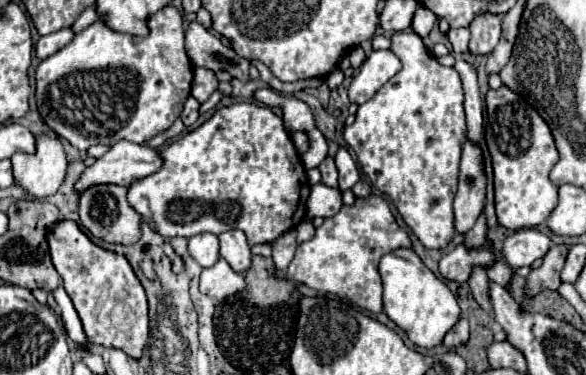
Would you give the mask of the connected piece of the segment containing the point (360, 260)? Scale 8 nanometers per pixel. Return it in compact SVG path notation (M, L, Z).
M378 195L356 197L356 201L344 205L338 215L324 219L310 241L298 245L286 275L294 283L304 283L316 291L348 299L370 313L380 313L382 279L378 275L378 261L398 247L410 247L410 239L396 223L388 203Z

